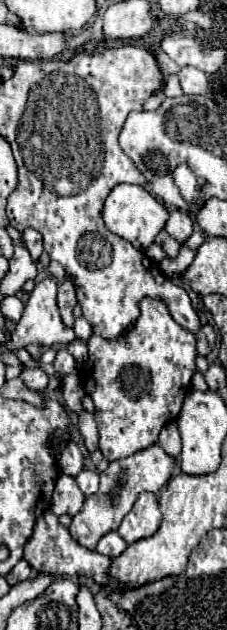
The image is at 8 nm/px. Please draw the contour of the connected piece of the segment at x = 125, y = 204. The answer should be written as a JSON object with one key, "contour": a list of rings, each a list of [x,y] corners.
{"contour":[[[118,185],[116,189],[112,189],[112,193],[108,195],[108,199],[104,203],[102,215],[104,215],[106,227],[112,233],[130,241],[140,251],[144,251],[148,245],[154,243],[156,235],[164,229],[164,225],[170,217],[166,207],[162,203],[158,203],[144,187],[138,187],[138,185]]]}

